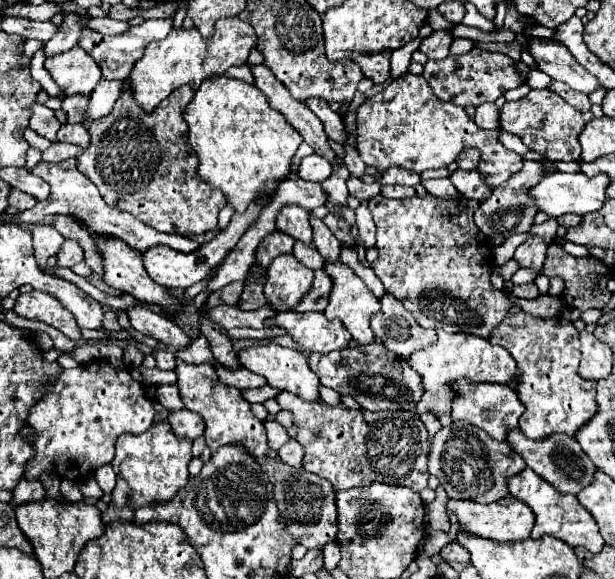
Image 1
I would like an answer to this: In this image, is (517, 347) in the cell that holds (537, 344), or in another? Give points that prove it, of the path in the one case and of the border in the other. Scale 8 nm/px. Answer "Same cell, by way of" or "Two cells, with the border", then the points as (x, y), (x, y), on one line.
Same cell, by way of (521, 343)

